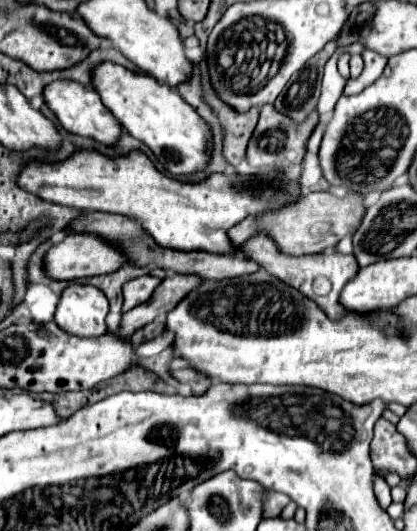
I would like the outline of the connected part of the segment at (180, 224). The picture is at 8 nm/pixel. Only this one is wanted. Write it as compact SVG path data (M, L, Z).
M78 149L64 161L56 161L56 163L30 161L28 165L20 167L16 183L24 191L48 203L74 207L78 211L102 211L102 213L118 213L124 217L134 217L162 247L170 247L178 251L210 251L214 255L236 253L236 245L230 243L228 237L228 229L232 229L234 223L240 223L248 215L260 217L268 211L284 209L302 197L300 179L286 179L286 173L282 169L264 169L256 175L244 175L238 173L234 167L228 167L224 173L212 173L198 183L190 183L162 175L146 157L146 153L142 153L140 149L134 149L128 155L118 155L114 159L98 153L96 149Z

